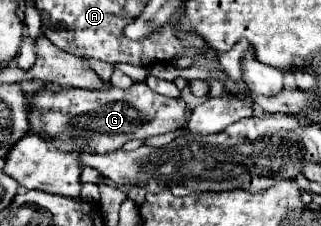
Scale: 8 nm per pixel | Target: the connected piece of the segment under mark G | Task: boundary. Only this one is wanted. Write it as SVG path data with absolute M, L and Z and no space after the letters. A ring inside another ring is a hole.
M133 83L129 89L111 87L97 91L63 89L53 93L51 89L41 89L33 95L29 121L31 131L41 133L41 137L61 151L109 153L121 149L129 139L147 139L179 129L185 121L185 103L181 99L159 95L145 83ZM57 105L65 105L65 111L53 109Z

